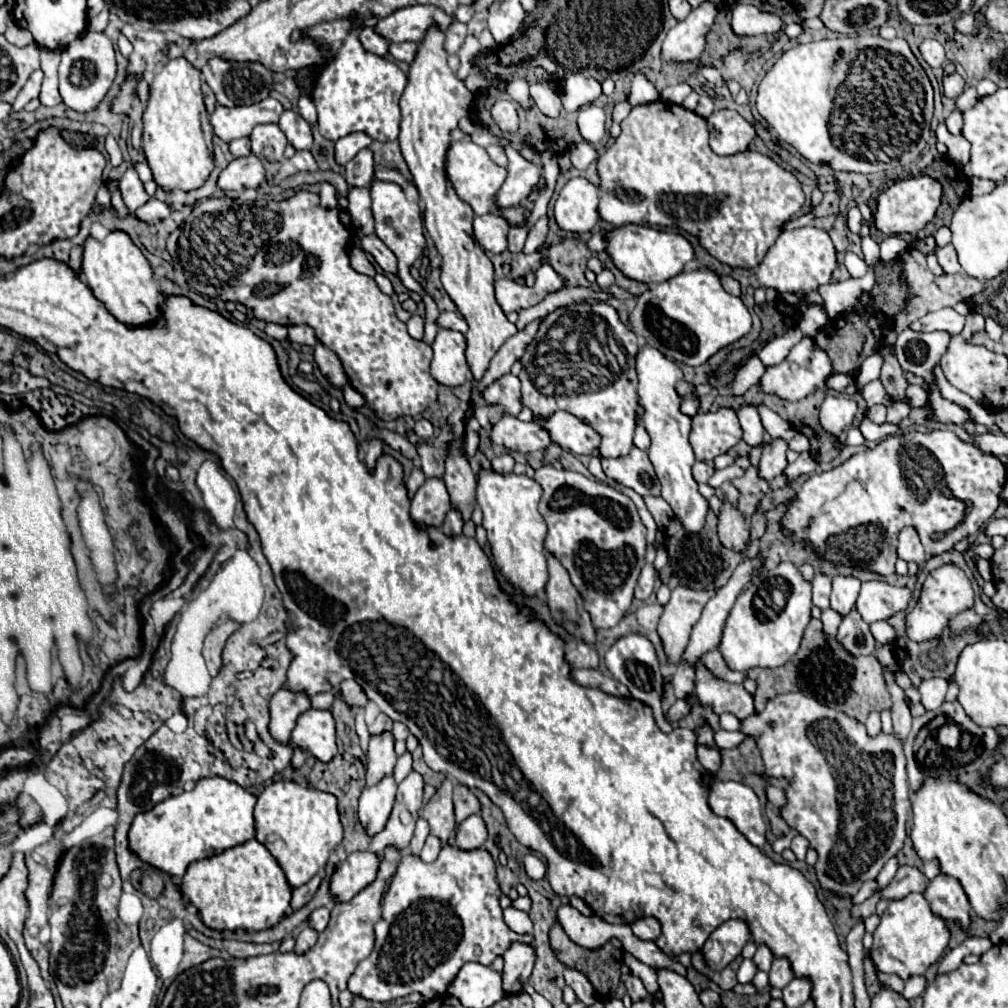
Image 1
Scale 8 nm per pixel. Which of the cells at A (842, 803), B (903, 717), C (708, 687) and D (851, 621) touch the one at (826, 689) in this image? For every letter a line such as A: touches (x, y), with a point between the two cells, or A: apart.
A: touches (810, 696)
B: touches (889, 691)
C: touches (753, 703)
D: touches (847, 651)

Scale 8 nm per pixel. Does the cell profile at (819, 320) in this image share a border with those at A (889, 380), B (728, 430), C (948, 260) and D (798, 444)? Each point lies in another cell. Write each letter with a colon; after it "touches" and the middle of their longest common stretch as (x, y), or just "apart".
A: apart
B: apart
C: apart
D: apart

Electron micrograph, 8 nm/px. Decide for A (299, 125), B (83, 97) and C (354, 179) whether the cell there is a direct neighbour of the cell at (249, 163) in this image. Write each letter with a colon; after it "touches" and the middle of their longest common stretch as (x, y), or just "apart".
A: apart
B: apart
C: apart

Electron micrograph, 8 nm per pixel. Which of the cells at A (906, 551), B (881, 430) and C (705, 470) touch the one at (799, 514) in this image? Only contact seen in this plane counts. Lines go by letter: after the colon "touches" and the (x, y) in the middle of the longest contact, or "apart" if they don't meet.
A: touches (917, 535)
B: touches (890, 435)
C: apart

